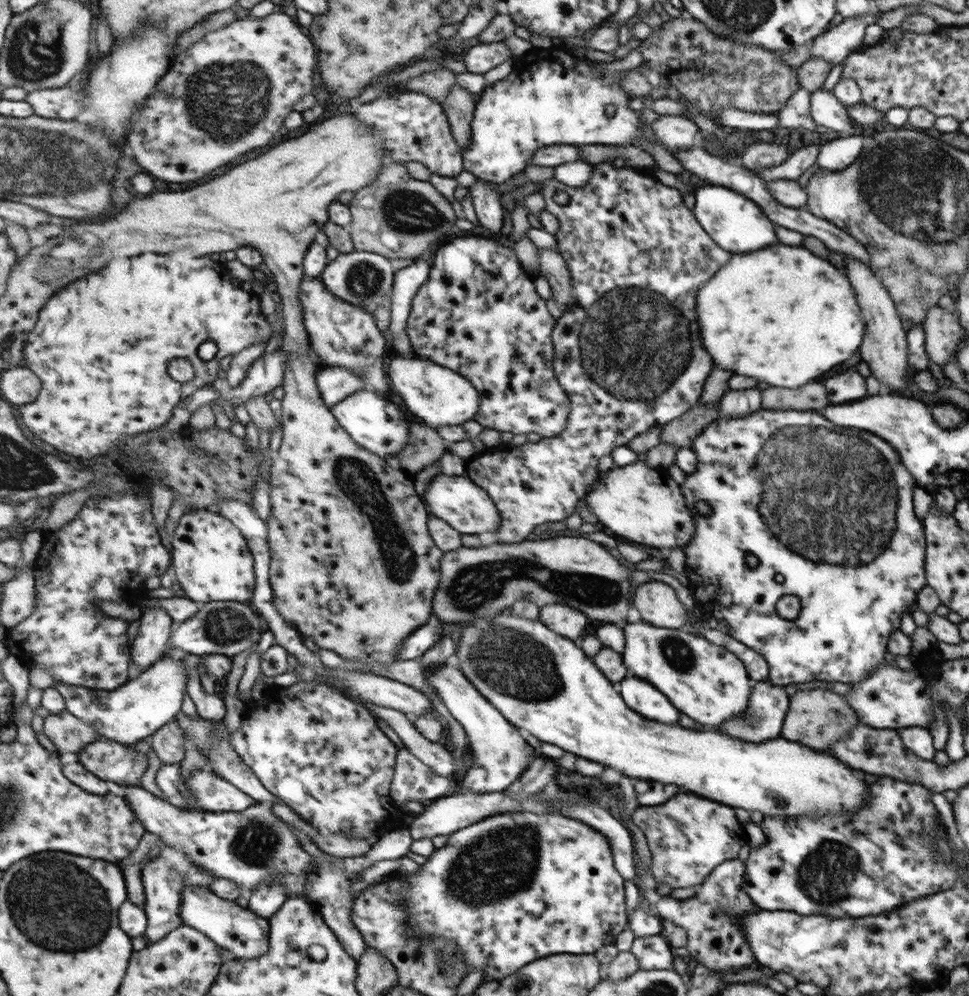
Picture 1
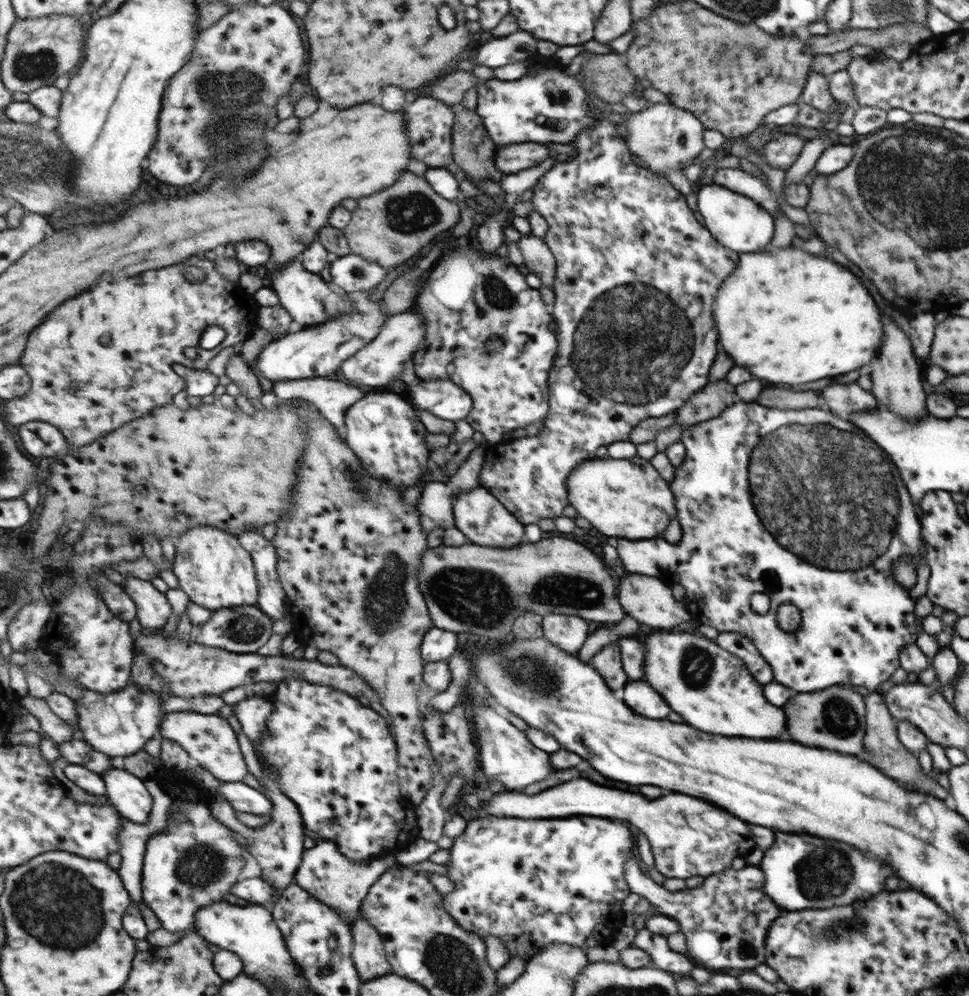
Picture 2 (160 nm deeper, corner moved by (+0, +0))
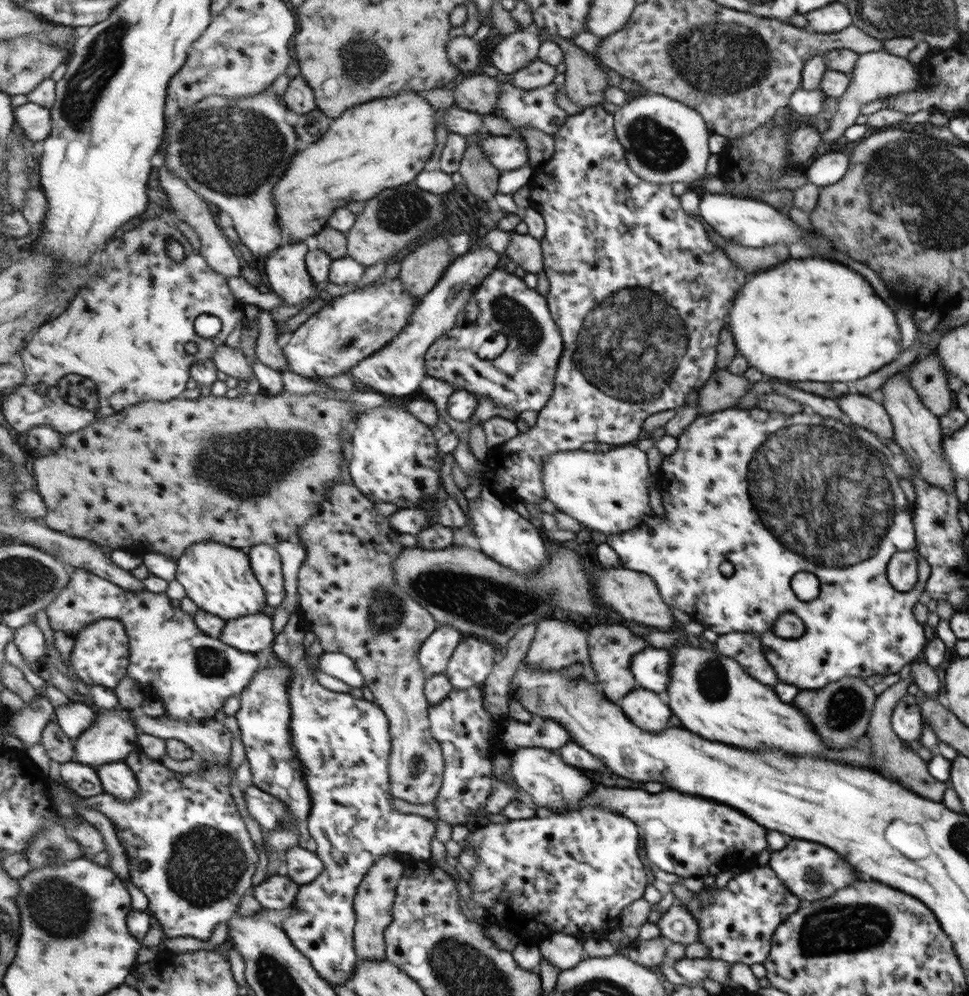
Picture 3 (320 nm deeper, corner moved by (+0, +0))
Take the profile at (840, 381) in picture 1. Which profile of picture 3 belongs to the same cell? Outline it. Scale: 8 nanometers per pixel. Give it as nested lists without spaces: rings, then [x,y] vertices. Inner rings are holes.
[[[847,394],[839,400],[839,408],[853,424],[874,433],[884,445],[892,444],[893,425],[882,404],[876,404],[863,396]]]

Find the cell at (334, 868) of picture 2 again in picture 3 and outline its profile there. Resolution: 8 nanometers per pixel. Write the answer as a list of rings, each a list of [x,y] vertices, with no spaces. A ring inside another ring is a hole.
[[[293,846],[287,850],[287,867],[289,868],[288,877],[300,885],[317,880],[327,868],[321,856],[300,848],[300,846]]]

